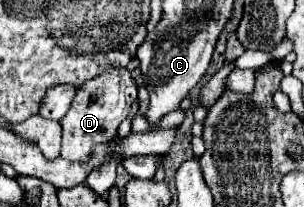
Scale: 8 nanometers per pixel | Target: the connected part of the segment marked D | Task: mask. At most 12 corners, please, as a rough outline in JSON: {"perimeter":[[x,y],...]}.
{"perimeter":[[126,67],[76,89],[60,121],[62,159],[116,137],[138,89]]}

